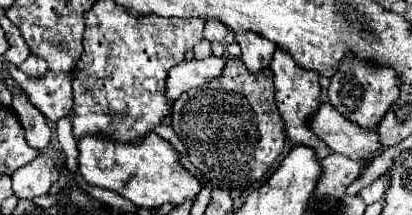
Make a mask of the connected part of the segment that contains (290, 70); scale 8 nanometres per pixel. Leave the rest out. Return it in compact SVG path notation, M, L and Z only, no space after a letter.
M275 49L273 53L273 59L271 59L271 71L275 75L275 101L277 101L277 107L279 107L279 113L283 115L285 119L285 131L287 131L287 137L291 139L291 143L301 143L301 145L309 145L309 147L315 147L319 159L327 157L329 155L329 149L327 145L319 139L319 137L313 137L313 133L309 133L309 129L305 129L305 117L309 117L309 113L315 113L317 111L317 105L319 105L319 73L315 71L309 71L301 65L297 65L297 61L285 53L283 49Z

